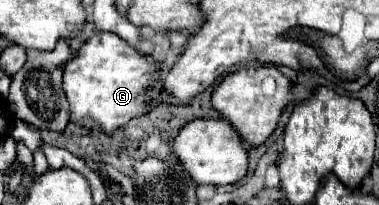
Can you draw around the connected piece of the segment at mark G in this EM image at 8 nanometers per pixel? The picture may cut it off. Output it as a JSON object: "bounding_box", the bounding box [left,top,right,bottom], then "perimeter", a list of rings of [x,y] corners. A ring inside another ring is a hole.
{"bounding_box":[62,32,162,132],"perimeter":[[[94,32],[64,66],[62,90],[70,104],[70,122],[88,130],[116,132],[128,120],[150,112],[152,90],[162,92],[158,64],[152,56],[142,56],[112,32]]]}

